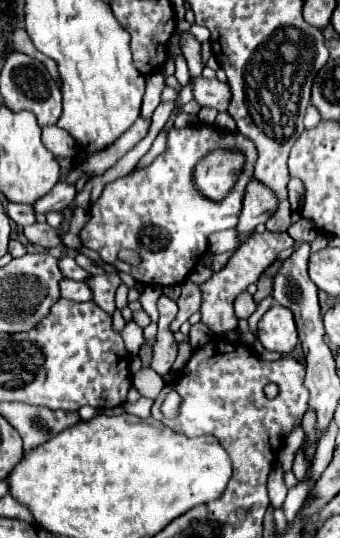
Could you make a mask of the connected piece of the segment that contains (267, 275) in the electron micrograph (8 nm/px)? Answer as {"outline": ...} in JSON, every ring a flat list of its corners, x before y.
{"outline":[[275,261,275,263,261,275,261,279,259,279,259,283,257,283,257,293,253,295,255,303,259,303,261,299,265,299,265,297,271,295,271,277,275,277,275,273,279,271,279,265,281,265,281,263,283,263,283,261]]}

